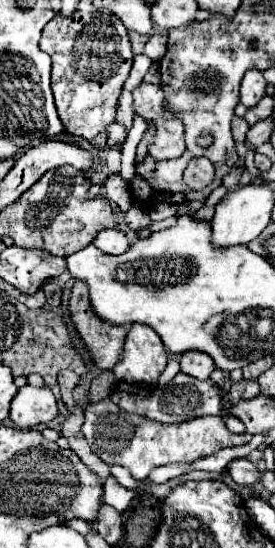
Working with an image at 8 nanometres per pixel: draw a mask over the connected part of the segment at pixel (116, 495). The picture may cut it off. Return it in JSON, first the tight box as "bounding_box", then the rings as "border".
{"bounding_box":[103,475,137,513],"border":[[[109,475],[109,479],[107,479],[103,491],[105,491],[105,503],[111,505],[111,507],[113,507],[115,511],[119,511],[119,513],[123,513],[123,511],[127,509],[129,501],[131,501],[137,493],[135,489],[125,489],[125,487],[121,487],[121,485],[115,481],[115,477],[111,477],[111,475]]]}

